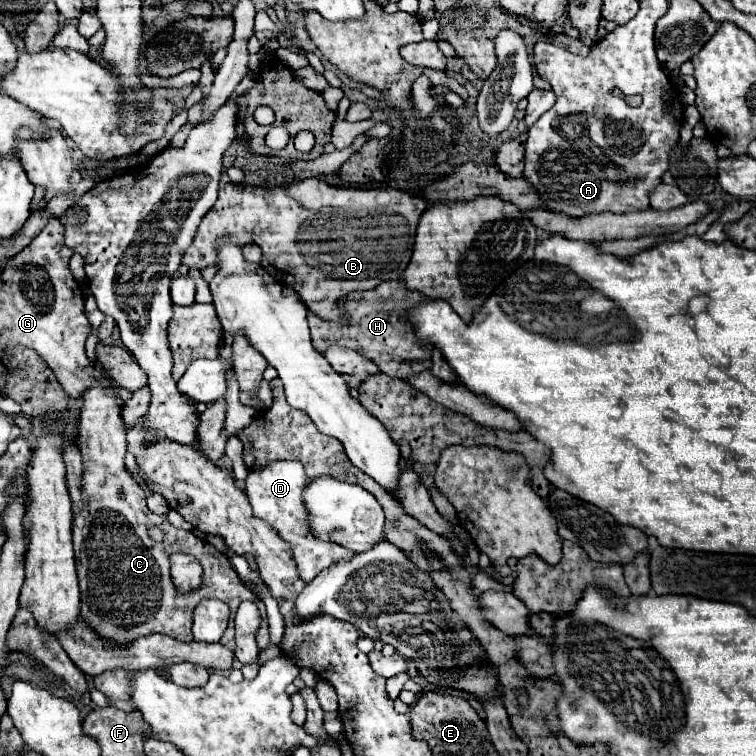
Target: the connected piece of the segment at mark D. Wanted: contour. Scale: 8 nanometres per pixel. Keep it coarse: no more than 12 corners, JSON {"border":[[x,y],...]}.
{"border":[[299,461],[249,471],[255,517],[293,547],[299,577],[355,555],[305,525],[309,477]]}

